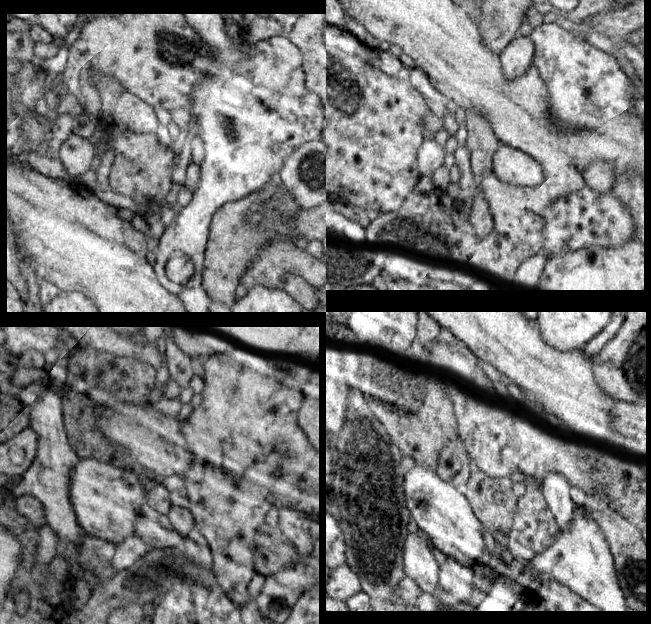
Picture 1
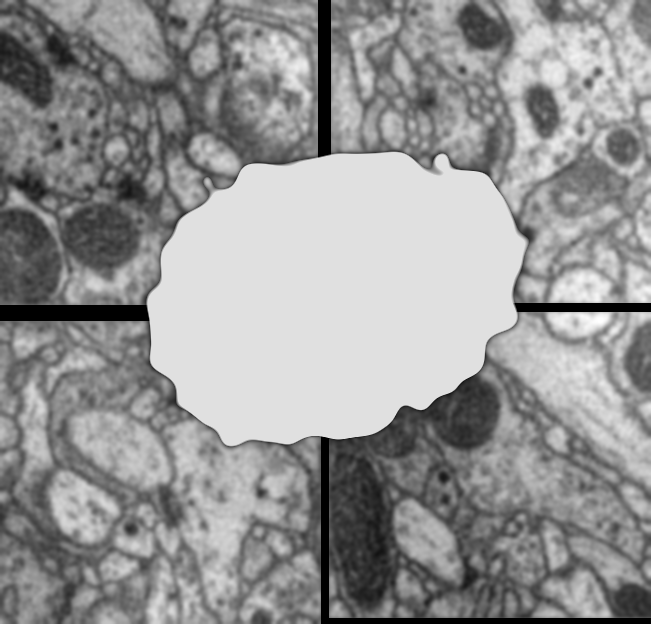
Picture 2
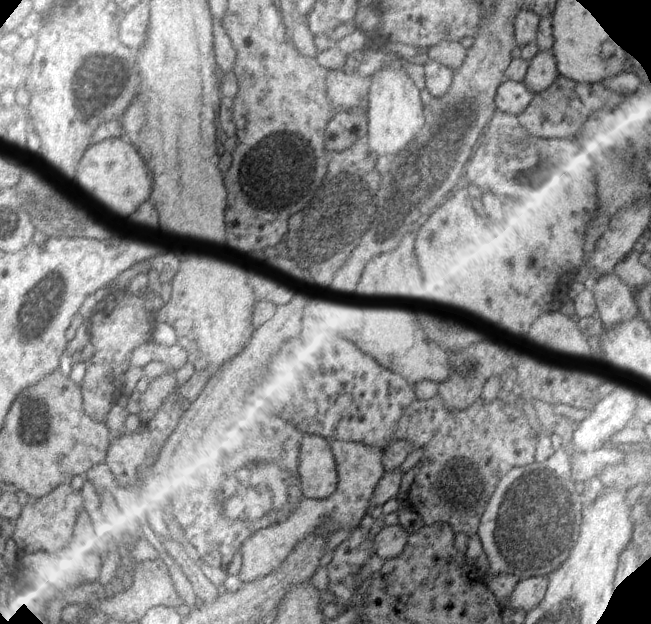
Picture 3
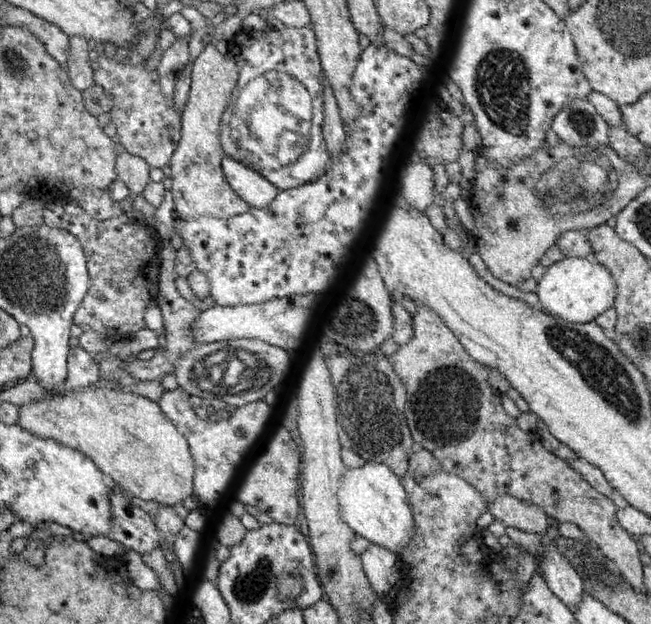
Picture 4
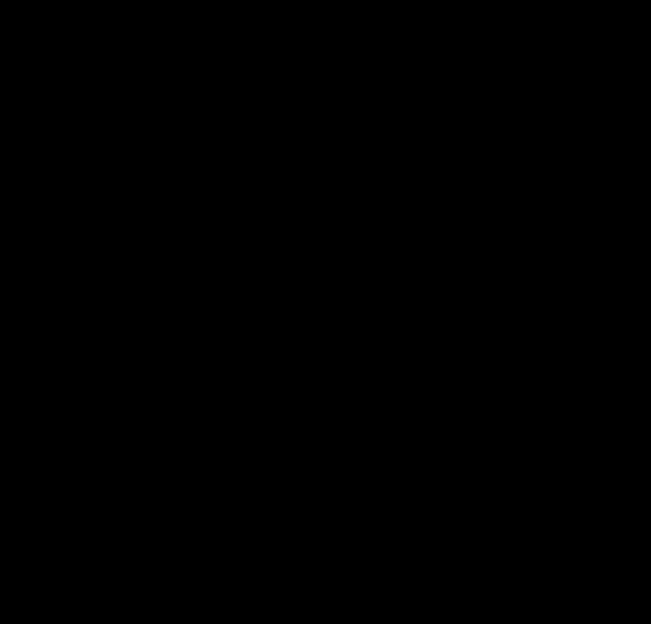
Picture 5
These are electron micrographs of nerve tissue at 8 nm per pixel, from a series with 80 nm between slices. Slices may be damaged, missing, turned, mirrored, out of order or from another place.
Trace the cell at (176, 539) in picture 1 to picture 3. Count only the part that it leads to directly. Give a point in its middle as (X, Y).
(614, 300)

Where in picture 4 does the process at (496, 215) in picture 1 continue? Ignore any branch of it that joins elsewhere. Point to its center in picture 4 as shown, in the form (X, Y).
(201, 191)

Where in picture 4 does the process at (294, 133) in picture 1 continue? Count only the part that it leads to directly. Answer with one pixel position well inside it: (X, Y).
(510, 54)

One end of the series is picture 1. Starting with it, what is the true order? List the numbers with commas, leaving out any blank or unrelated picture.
1, 2, 3, 4

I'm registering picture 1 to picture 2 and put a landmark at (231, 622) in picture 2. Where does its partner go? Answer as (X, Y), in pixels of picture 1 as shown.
(244, 610)

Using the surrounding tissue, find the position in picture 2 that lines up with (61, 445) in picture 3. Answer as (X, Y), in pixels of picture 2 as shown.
(434, 25)

